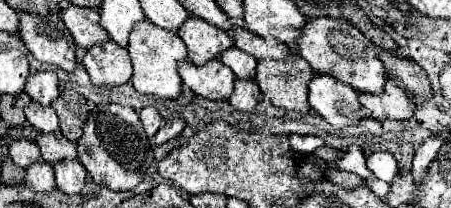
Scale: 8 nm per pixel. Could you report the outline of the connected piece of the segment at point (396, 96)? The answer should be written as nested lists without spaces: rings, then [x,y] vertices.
[[[385,81],[385,89],[381,95],[371,95],[371,93],[359,93],[361,105],[369,111],[371,117],[383,119],[409,119],[413,115],[413,107],[409,97],[391,81]]]

